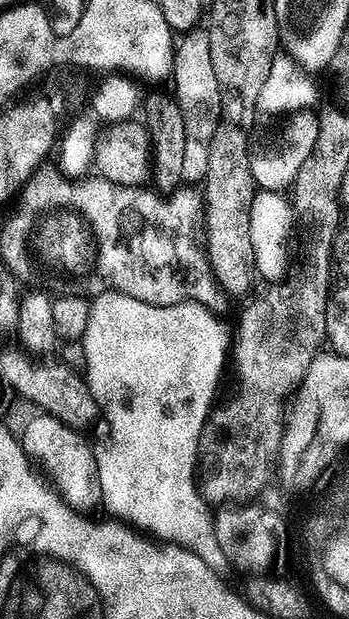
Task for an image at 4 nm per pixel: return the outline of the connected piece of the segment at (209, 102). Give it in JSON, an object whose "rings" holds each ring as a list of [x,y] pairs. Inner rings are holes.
{"rings":[[[196,29],[185,34],[175,46],[172,69],[173,94],[182,109],[186,126],[186,146],[182,157],[182,181],[190,185],[203,182],[208,171],[209,143],[221,118],[221,97],[213,58],[210,57],[210,41],[207,32]],[[183,39],[183,40],[182,40]],[[198,182],[198,183],[196,183]]]}

